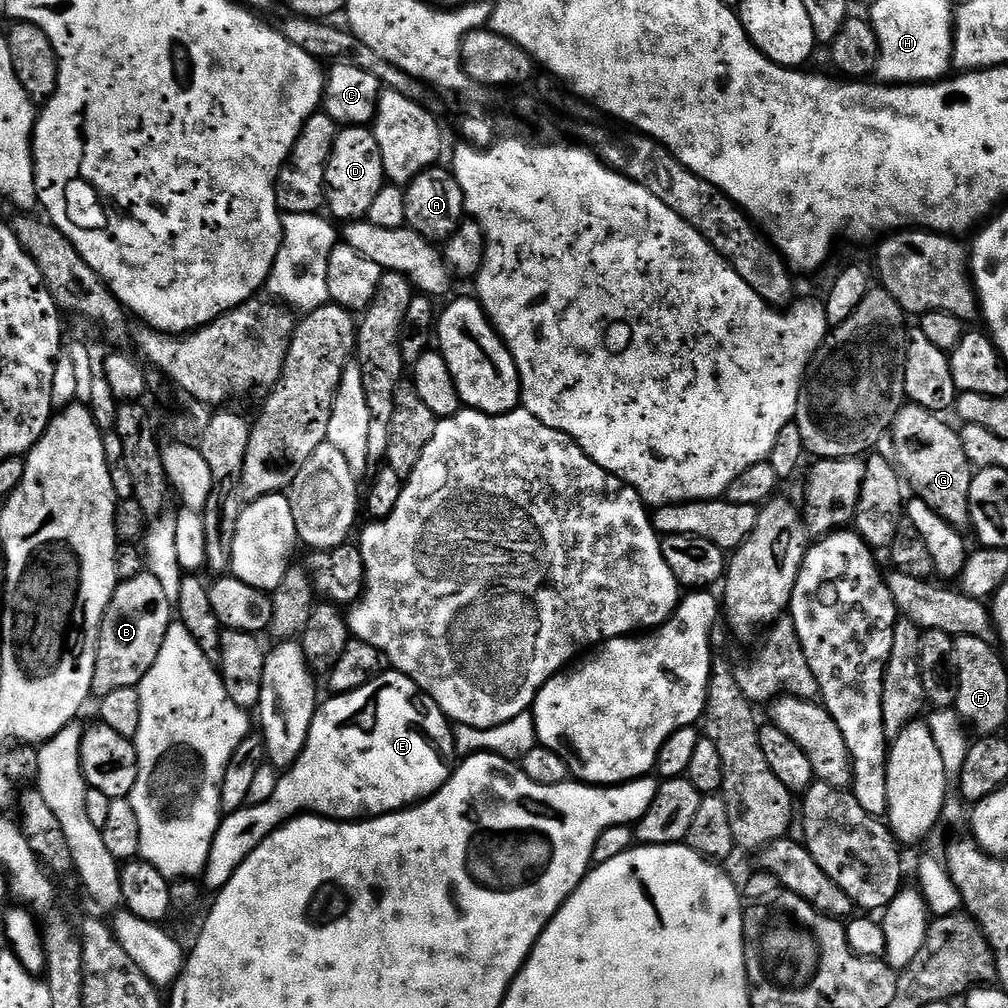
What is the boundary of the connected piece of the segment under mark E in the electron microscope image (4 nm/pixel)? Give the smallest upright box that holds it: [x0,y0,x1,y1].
[202,670,458,894]

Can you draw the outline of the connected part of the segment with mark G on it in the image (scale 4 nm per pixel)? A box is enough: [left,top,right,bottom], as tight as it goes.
[890,402,974,530]

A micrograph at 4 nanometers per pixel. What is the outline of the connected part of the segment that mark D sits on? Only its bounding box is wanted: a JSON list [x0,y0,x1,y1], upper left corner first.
[326,127,385,222]

